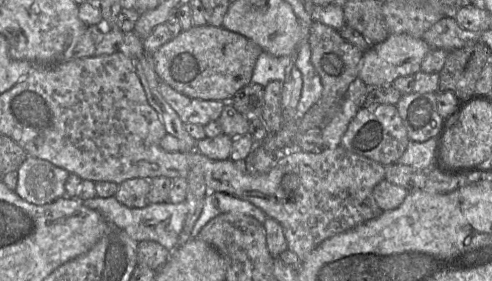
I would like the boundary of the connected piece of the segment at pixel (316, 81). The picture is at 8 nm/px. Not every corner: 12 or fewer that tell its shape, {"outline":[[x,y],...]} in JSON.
{"outline":[[302,39],[295,65],[302,75],[296,107],[299,118],[322,95],[319,74],[311,63],[309,40]]}

